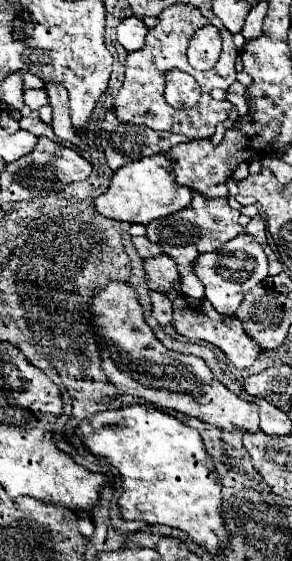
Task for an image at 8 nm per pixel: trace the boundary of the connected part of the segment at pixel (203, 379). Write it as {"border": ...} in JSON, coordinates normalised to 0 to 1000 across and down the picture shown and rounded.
{"border":[[[380,501],[318,529],[312,554],[325,561],[353,658],[373,679],[421,701],[675,743],[750,765],[887,768],[880,722],[853,722],[825,704],[777,693],[688,636],[599,629],[531,601],[524,586],[497,576],[455,508]]]}

